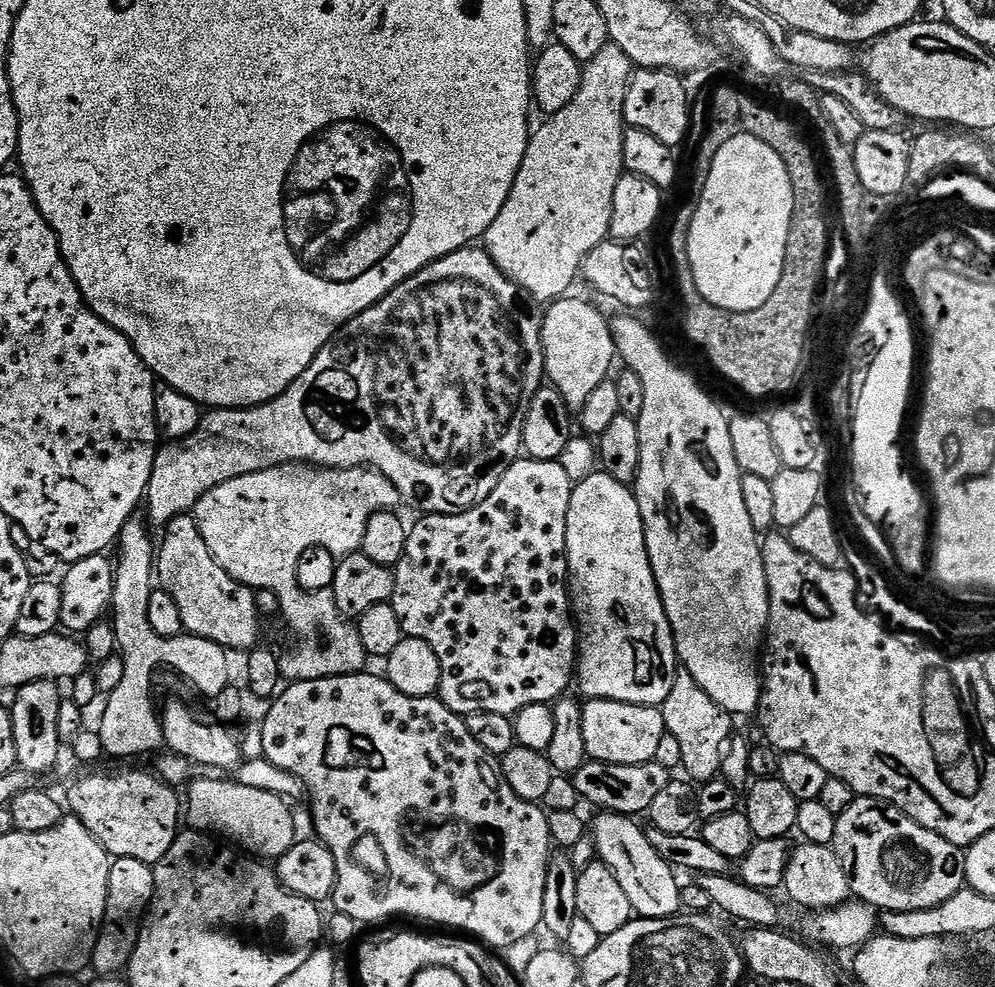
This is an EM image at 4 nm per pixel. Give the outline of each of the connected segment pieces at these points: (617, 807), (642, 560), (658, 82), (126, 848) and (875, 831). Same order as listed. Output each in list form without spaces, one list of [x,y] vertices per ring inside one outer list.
[[[585,761],[584,765],[573,775],[575,788],[578,790],[581,799],[584,799],[596,806],[601,811],[616,812],[620,815],[639,816],[638,814],[647,813],[658,794],[666,788],[672,781],[671,771],[656,761],[634,766],[622,766],[621,764],[602,763],[600,761]]]
[[[603,470],[579,481],[572,489],[570,510],[566,510],[566,554],[568,594],[578,625],[578,663],[574,673],[578,688],[580,684],[588,700],[664,705],[678,671],[676,639],[652,573],[635,491]]]
[[[661,68],[633,71],[624,103],[625,125],[646,130],[646,134],[654,134],[658,142],[666,142],[666,146],[679,149],[680,143],[688,136],[688,88],[680,80],[683,79],[677,73]]]
[[[152,770],[98,772],[84,777],[69,790],[66,808],[98,838],[109,856],[117,860],[138,858],[138,862],[154,866],[174,846],[182,831],[182,800],[176,797],[176,792],[173,785]]]
[[[857,796],[856,801],[854,801],[841,816],[836,817],[836,829],[834,830],[831,847],[835,848],[838,858],[842,862],[842,866],[848,872],[848,877],[852,883],[852,896],[855,897],[857,901],[869,904],[872,908],[879,910],[881,913],[930,910],[934,906],[938,906],[942,902],[954,898],[954,894],[958,894],[960,889],[965,887],[966,884],[964,878],[965,853],[958,845],[946,842],[946,838],[934,834],[934,830],[926,830],[921,824],[909,818],[903,810],[896,808],[894,805],[888,803],[887,800],[875,800],[873,796]]]

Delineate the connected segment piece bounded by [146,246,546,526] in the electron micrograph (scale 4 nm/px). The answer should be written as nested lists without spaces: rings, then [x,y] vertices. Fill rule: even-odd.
[[[483,247],[459,248],[456,252],[438,258],[430,266],[418,270],[418,274],[406,278],[406,282],[394,286],[390,294],[386,294],[374,306],[345,324],[332,337],[332,342],[318,353],[312,365],[282,395],[275,396],[265,404],[258,404],[255,408],[217,408],[209,411],[201,415],[200,424],[191,436],[185,440],[165,443],[157,451],[150,474],[146,493],[147,519],[153,525],[166,526],[176,516],[189,515],[199,500],[210,490],[214,490],[214,486],[230,482],[230,478],[242,478],[242,474],[254,474],[258,470],[270,470],[283,464],[306,464],[314,468],[374,468],[396,487],[405,505],[413,504],[414,507],[421,508],[421,513],[452,516],[456,512],[470,510],[480,501],[490,498],[490,494],[494,494],[494,486],[502,482],[502,474],[506,474],[512,463],[522,456],[526,414],[530,410],[534,394],[538,394],[546,380],[542,346],[544,317],[541,309],[536,308],[539,308],[537,301],[517,288],[516,283],[506,274],[502,274],[502,270],[498,270]]]

